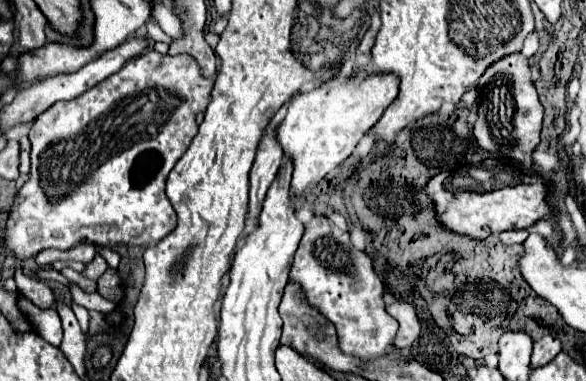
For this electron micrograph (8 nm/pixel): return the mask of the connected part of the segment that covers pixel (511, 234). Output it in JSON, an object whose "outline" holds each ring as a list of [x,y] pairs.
{"outline":[[[521,229],[521,231],[503,231],[503,233],[499,235],[499,239],[501,239],[501,243],[505,243],[505,245],[513,245],[513,243],[523,243],[523,241],[527,239],[527,235],[529,235],[527,229]]]}

